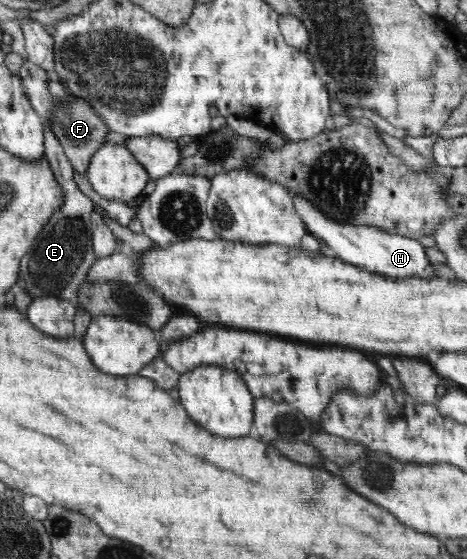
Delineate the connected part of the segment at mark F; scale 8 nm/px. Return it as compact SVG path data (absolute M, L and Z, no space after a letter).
M30 61L24 62L18 73L23 73L23 81L27 83L31 95L35 95L37 99L41 95L43 129L45 126L51 128L51 133L59 138L61 146L63 146L63 152L67 154L73 169L86 178L89 158L92 158L99 147L107 144L105 137L110 132L108 131L108 125L96 114L92 105L88 105L84 99L79 99L66 90L66 87L60 82L59 74L54 69L49 69L49 73L47 73L49 89L47 89L47 85L43 85L43 77L45 77L43 71L39 67L31 65Z

